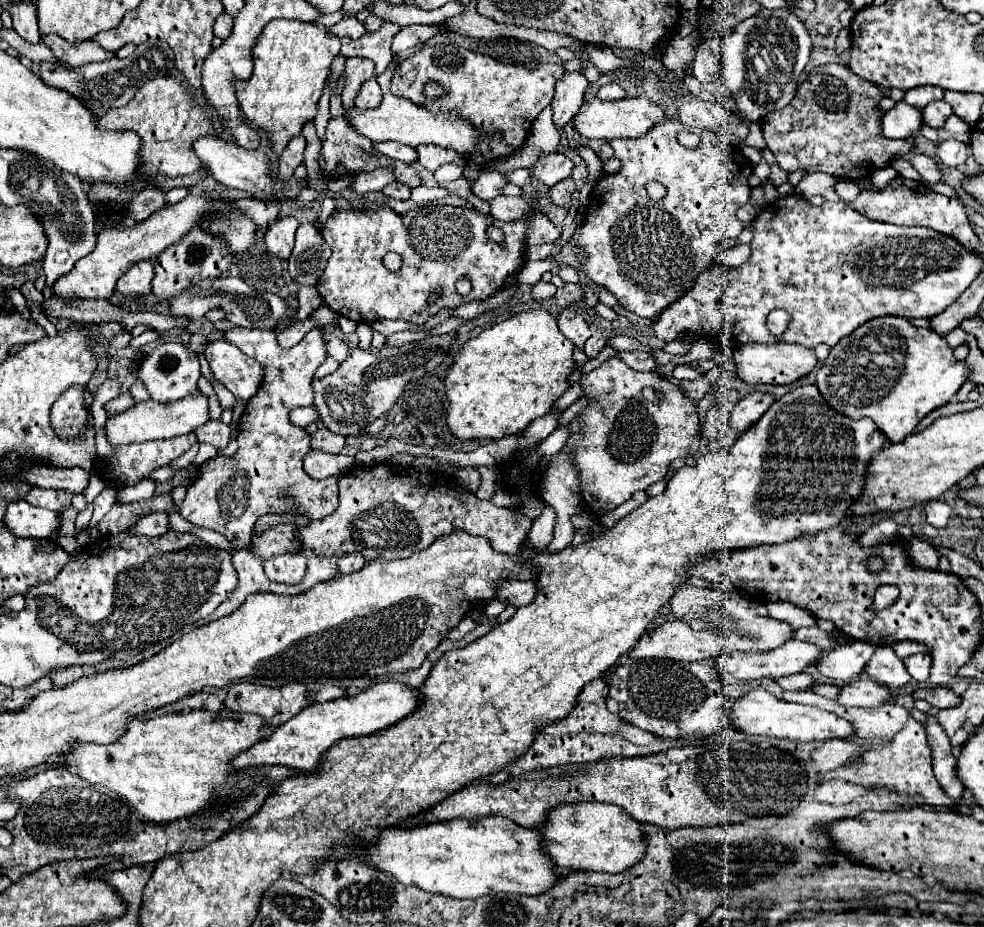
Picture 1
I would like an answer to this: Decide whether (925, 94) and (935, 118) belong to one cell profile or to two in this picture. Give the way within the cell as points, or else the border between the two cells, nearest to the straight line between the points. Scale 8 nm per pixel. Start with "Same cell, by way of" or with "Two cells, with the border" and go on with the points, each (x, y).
Two cells, with the border (922, 110), (933, 101), (944, 100)

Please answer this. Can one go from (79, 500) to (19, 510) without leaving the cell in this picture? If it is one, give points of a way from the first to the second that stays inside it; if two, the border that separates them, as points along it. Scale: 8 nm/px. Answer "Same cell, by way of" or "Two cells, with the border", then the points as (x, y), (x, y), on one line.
Two cells, with the border (24, 498), (25, 501), (27, 501), (27, 503), (30, 503), (35, 507), (42, 507), (43, 509), (56, 511), (58, 514), (60, 514)

